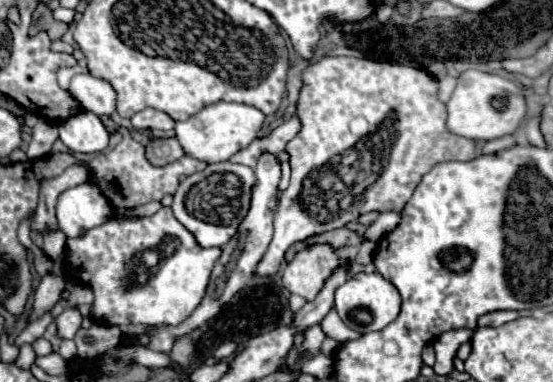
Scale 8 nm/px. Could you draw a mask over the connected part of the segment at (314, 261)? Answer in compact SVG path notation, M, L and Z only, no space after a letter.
M325 244L309 246L301 250L283 272L283 286L291 294L299 294L305 300L313 300L321 290L325 278L341 264L339 254Z

